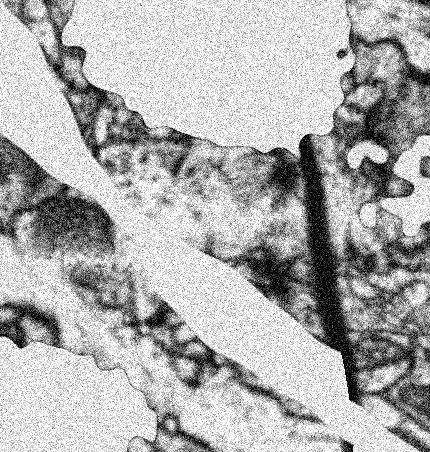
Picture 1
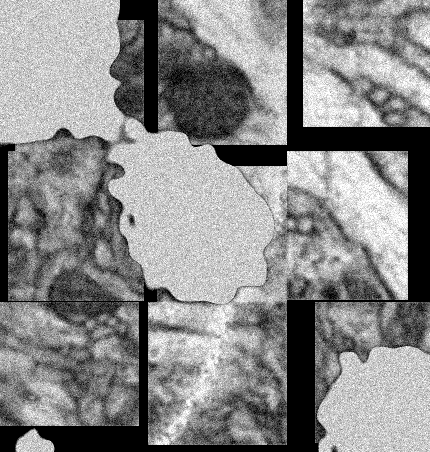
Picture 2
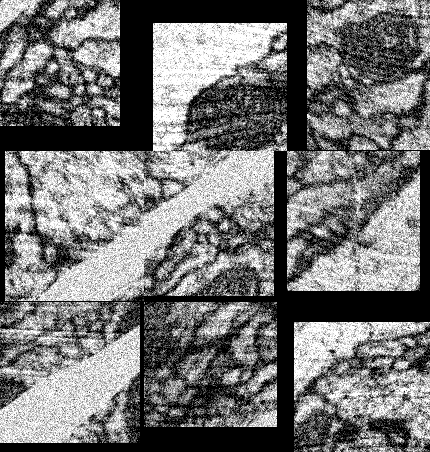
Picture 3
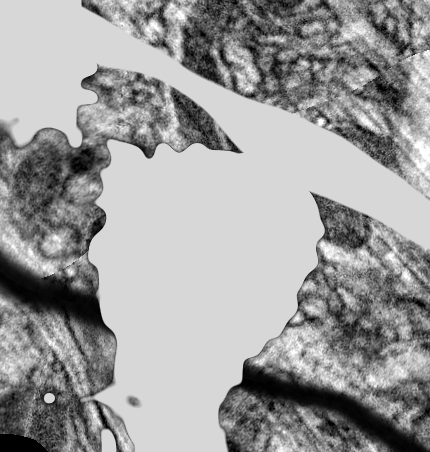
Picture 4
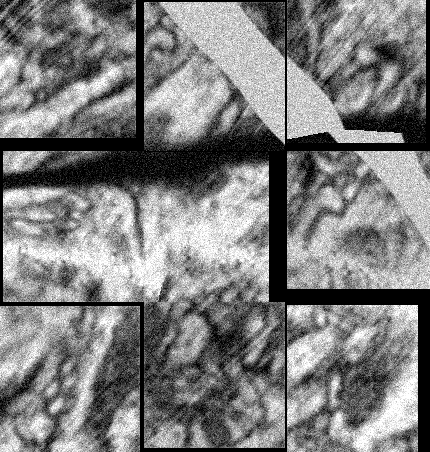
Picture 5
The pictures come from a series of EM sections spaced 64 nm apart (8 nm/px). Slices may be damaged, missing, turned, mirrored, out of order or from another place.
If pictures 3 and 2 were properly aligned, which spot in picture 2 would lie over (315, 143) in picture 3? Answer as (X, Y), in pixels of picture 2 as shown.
(156, 412)

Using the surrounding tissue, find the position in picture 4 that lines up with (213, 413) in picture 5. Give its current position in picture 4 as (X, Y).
(279, 11)

